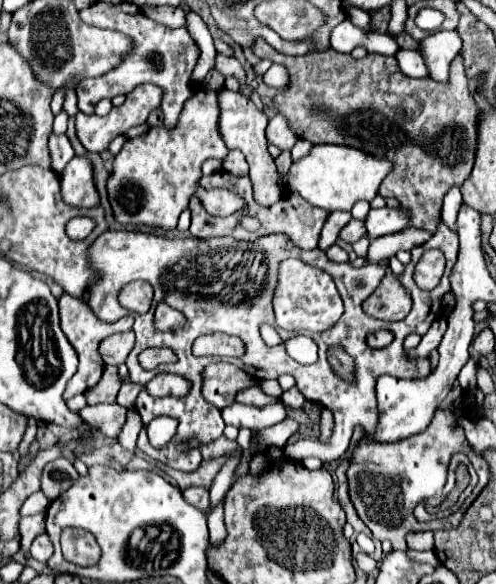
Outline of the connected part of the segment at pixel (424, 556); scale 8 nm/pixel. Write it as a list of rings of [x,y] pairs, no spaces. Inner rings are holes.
[[[407,549],[407,555],[418,562],[429,563],[433,567],[437,567],[440,564],[438,557],[433,550],[430,551],[416,551]]]

